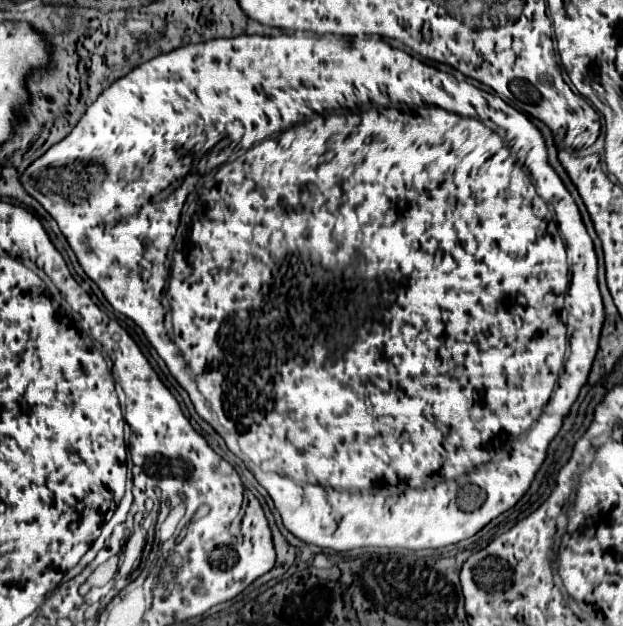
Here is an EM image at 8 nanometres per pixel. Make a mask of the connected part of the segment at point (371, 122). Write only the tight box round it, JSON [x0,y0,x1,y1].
[22,33,606,551]

